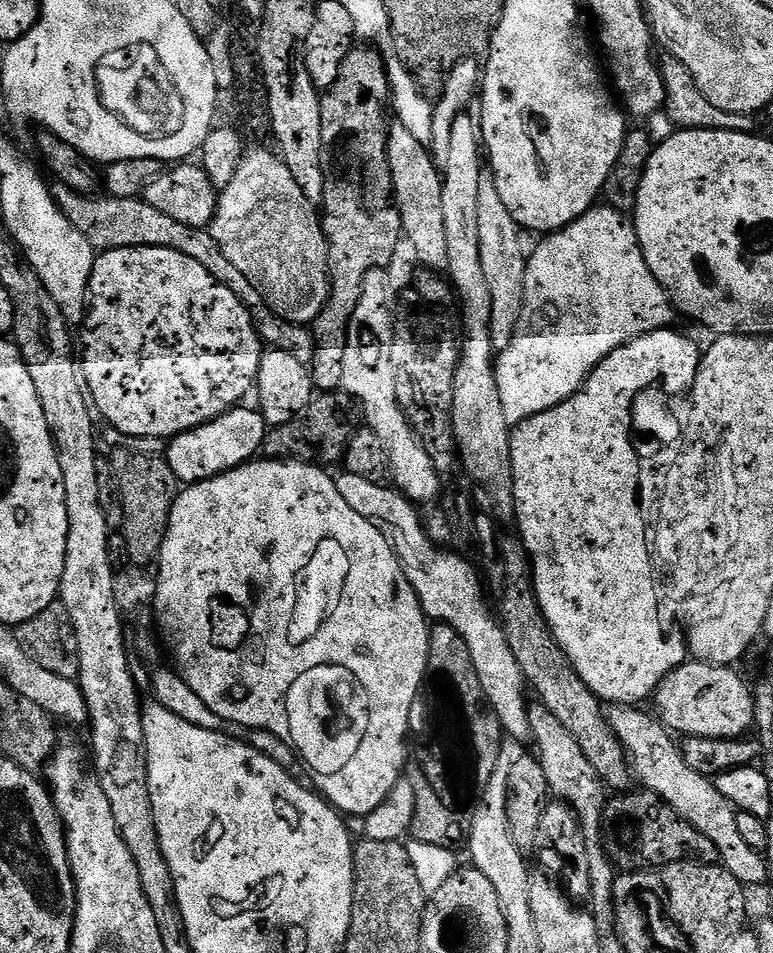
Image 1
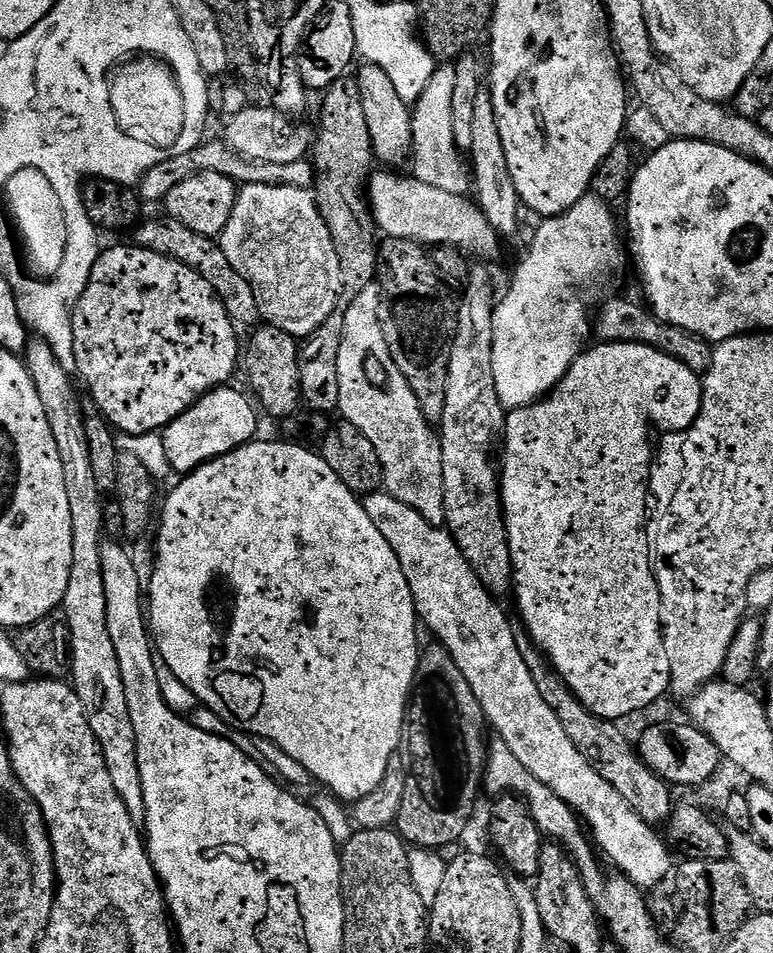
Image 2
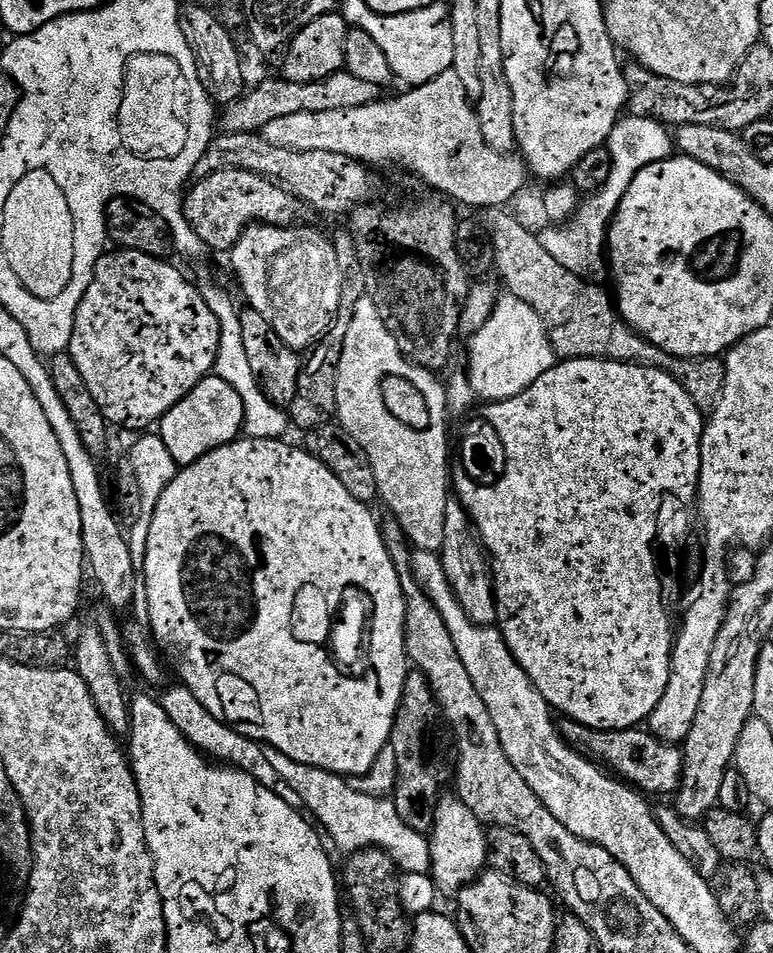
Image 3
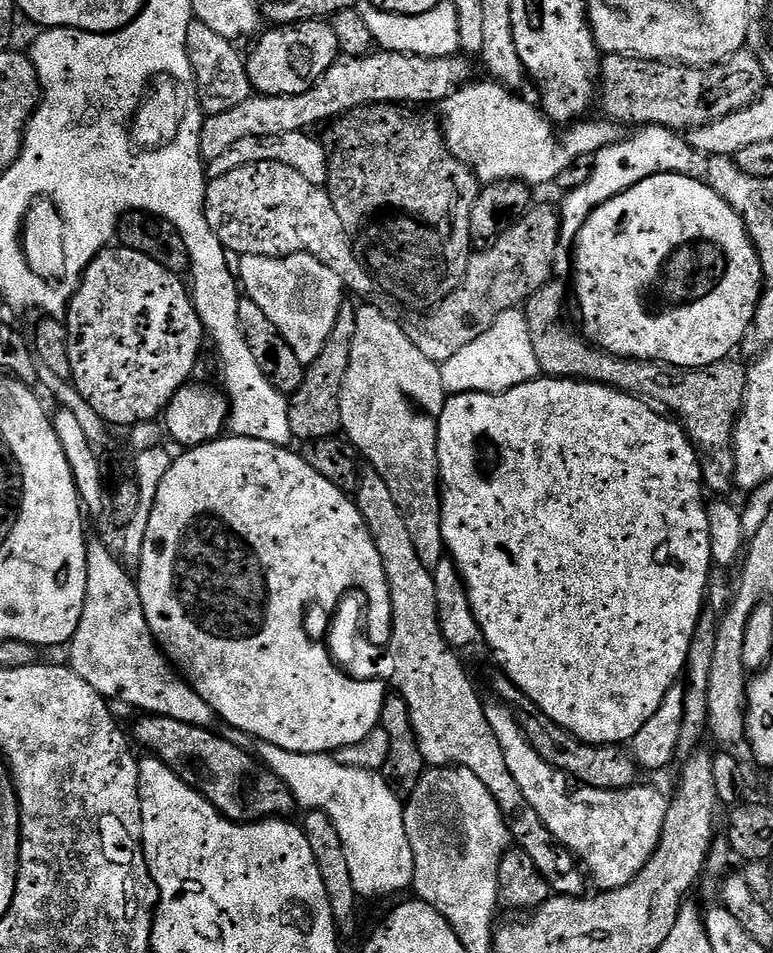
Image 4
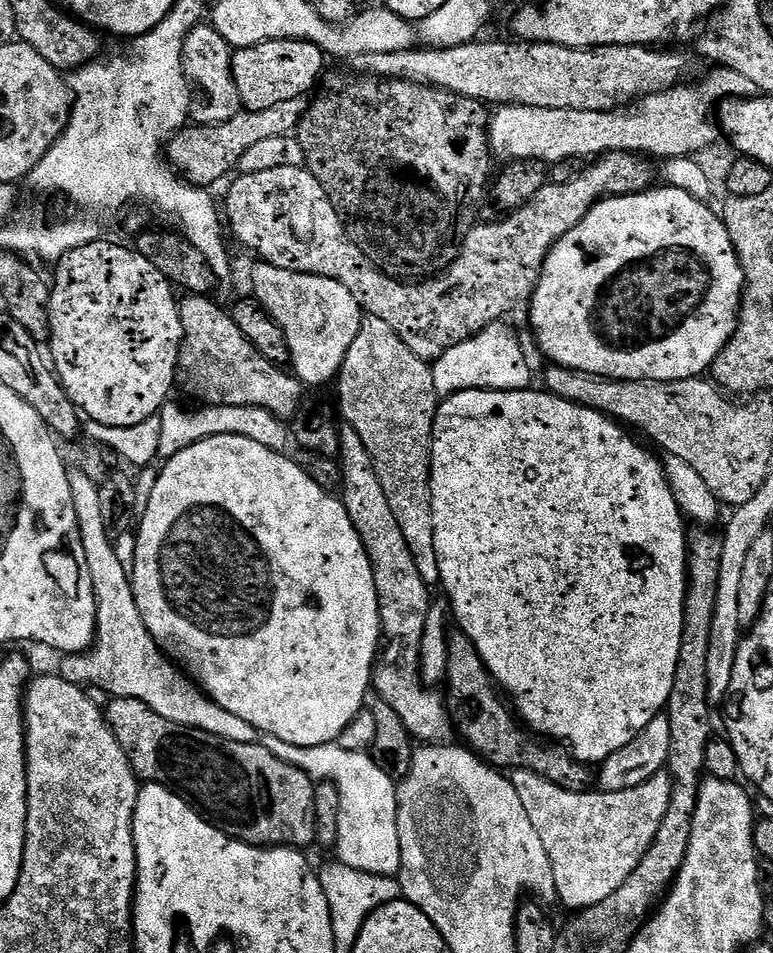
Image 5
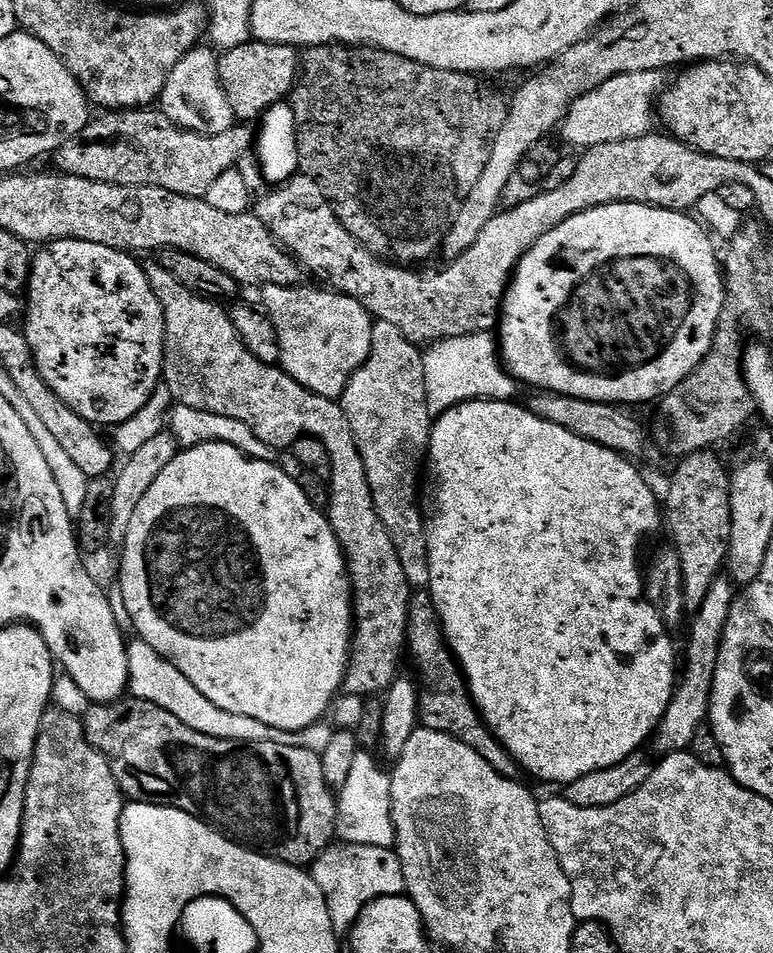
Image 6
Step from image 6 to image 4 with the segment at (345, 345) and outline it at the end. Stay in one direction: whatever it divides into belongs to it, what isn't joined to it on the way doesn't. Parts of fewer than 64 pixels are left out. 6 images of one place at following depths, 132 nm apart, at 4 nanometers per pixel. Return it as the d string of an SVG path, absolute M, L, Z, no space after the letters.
M305 252L289 256L242 256L238 263L243 295L258 302L266 318L278 326L282 338L294 346L298 362L305 366L314 362L314 358L322 354L322 346L326 346L326 338L330 338L330 330L334 330L340 307L346 302L346 289L338 274Z

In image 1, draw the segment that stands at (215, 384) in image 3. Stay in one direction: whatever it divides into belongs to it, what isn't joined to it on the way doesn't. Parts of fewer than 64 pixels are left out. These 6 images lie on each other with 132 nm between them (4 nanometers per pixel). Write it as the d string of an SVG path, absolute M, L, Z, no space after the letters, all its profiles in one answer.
M237 406L209 423L173 437L164 452L176 479L185 485L219 476L253 459L263 447L268 425L258 410Z

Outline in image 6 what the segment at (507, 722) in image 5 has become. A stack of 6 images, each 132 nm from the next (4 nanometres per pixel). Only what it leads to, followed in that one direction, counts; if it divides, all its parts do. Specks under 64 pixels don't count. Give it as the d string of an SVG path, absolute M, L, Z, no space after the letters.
M427 590L413 591L410 598L406 652L410 660L412 656L413 662L416 663L415 675L418 677L420 689L420 724L427 731L450 734L458 738L458 742L482 754L482 758L486 758L486 762L490 762L490 766L494 766L498 774L511 780L520 780L520 765L504 749L500 739L490 731L472 700L472 693L468 691L468 681L465 680L463 672L458 670L452 650L448 646L448 639L444 637L444 628L440 624L440 615L432 601L432 594Z

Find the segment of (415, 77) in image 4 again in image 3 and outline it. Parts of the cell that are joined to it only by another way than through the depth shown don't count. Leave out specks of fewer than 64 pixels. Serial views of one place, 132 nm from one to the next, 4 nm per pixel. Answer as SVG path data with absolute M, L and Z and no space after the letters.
M347 70L330 74L330 78L322 78L318 82L299 84L283 78L264 80L257 88L249 87L233 104L227 105L224 112L225 133L229 132L260 132L274 118L283 118L289 114L309 112L315 114L317 110L342 110L354 106L372 104L378 98L377 85L362 82L362 78L354 78Z

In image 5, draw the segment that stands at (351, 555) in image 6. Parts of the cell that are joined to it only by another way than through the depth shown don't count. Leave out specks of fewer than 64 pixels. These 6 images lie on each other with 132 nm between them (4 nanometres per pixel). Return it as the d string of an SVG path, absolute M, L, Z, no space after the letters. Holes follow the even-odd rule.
M185 295L179 301L184 341L176 367L176 384L196 402L214 408L250 406L264 408L281 418L295 416L305 399L305 385L291 371L275 368L262 358L258 350L244 337L242 330L227 311L224 312L208 296ZM344 426L340 429L338 460L344 469L342 499L346 514L350 514L350 522L354 522L354 530L358 530L362 538L362 546L374 570L382 636L387 643L388 640L392 643L392 652L396 655L391 666L373 675L372 688L378 699L387 702L398 713L398 718L402 718L413 741L424 746L447 744L453 739L454 729L445 697L436 693L439 691L425 688L420 679L422 629L426 626L426 614L433 601L433 597L428 596L430 585L422 582L422 574L418 574L414 554L410 554L410 546L406 546L406 537L398 527L398 518L394 518L394 510L390 510L390 502L386 502L386 493L382 491L382 482L378 482L374 462L370 454L366 454L366 446L362 446L362 438L358 438L353 428Z

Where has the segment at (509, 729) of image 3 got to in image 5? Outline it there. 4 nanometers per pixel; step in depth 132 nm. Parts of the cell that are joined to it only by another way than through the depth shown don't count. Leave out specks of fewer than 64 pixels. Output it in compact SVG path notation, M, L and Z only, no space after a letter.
M521 768L511 773L510 779L530 818L530 826L534 826L538 838L542 838L542 846L546 846L559 903L564 903L571 910L583 910L598 902L606 902L606 898L613 896L618 886L622 886L622 882L630 878L630 874L639 866L640 859L654 842L654 834L658 834L658 826L662 826L662 818L672 797L672 777L667 771L650 778L650 782L642 782L642 786L634 786L634 790L617 792L562 790L562 786L554 786L554 782L546 782L546 778Z

